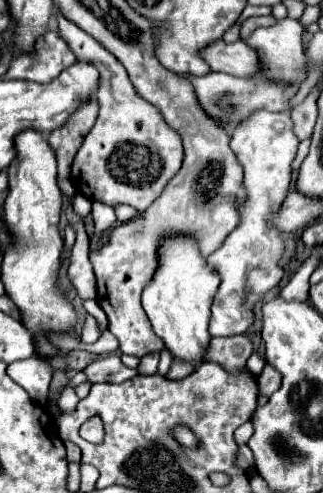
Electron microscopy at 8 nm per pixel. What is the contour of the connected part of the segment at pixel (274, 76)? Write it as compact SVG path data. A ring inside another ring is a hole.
M289 17L283 21L277 21L273 27L255 29L245 39L245 43L259 53L259 59L263 63L261 65L263 71L255 73L255 77L231 77L227 73L215 73L215 71L209 71L207 75L201 75L201 77L189 75L187 79L191 81L203 111L227 131L235 129L239 121L245 121L251 113L255 113L255 109L267 109L267 111L279 111L279 113L289 111L291 109L289 101L291 97L295 97L295 93L303 83L299 81L299 77L303 77L303 61L307 59L303 57L301 33L303 33L301 23Z

